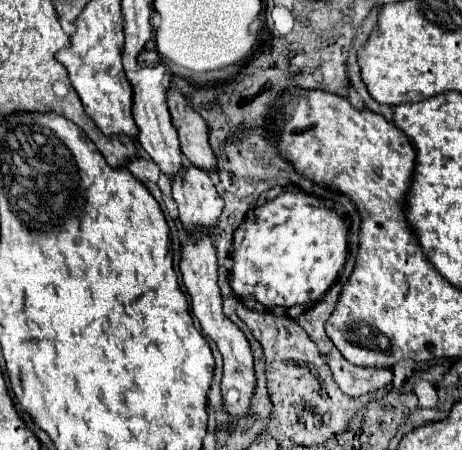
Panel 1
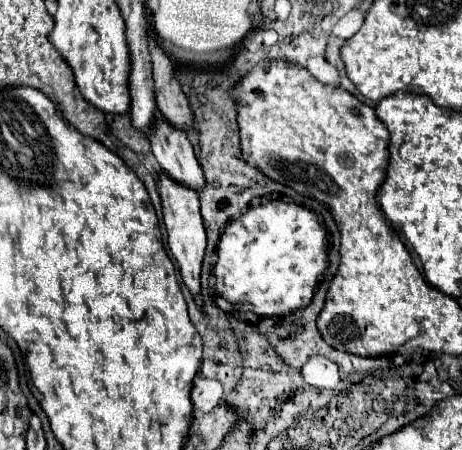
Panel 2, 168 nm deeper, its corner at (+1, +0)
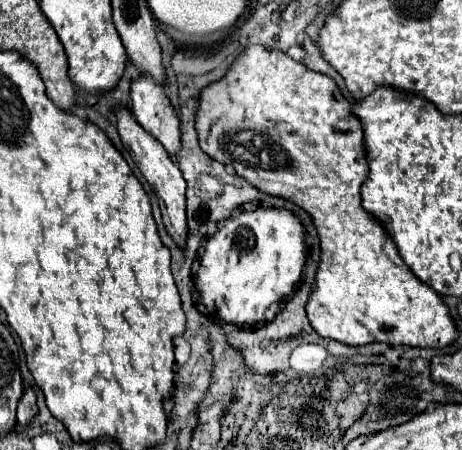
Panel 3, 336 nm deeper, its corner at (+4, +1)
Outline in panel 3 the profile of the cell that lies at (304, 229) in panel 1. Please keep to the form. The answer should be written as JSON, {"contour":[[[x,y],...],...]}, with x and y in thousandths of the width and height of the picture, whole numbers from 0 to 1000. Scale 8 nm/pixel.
{"contour":[[[563,460],[472,496],[433,576],[424,642],[433,647],[433,669],[485,718],[550,722],[589,713],[606,696],[606,678],[636,656],[658,584],[662,536],[649,482],[623,464]]]}

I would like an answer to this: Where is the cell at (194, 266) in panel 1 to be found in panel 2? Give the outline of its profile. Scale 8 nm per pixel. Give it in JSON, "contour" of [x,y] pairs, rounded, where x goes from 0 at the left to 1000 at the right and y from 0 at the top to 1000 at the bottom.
{"contour":[[[344,382],[344,396],[340,396],[340,422],[344,422],[344,436],[348,436],[353,493],[357,493],[361,524],[366,524],[366,551],[387,582],[396,627],[405,631],[413,653],[435,676],[439,667],[435,667],[435,653],[431,653],[431,604],[435,604],[435,582],[439,582],[439,564],[444,564],[444,547],[448,547],[448,524],[444,524],[435,471],[431,471],[426,427],[413,427],[413,418],[396,418],[392,409],[379,409],[379,400],[361,400],[361,391],[353,391],[348,382]]]}

